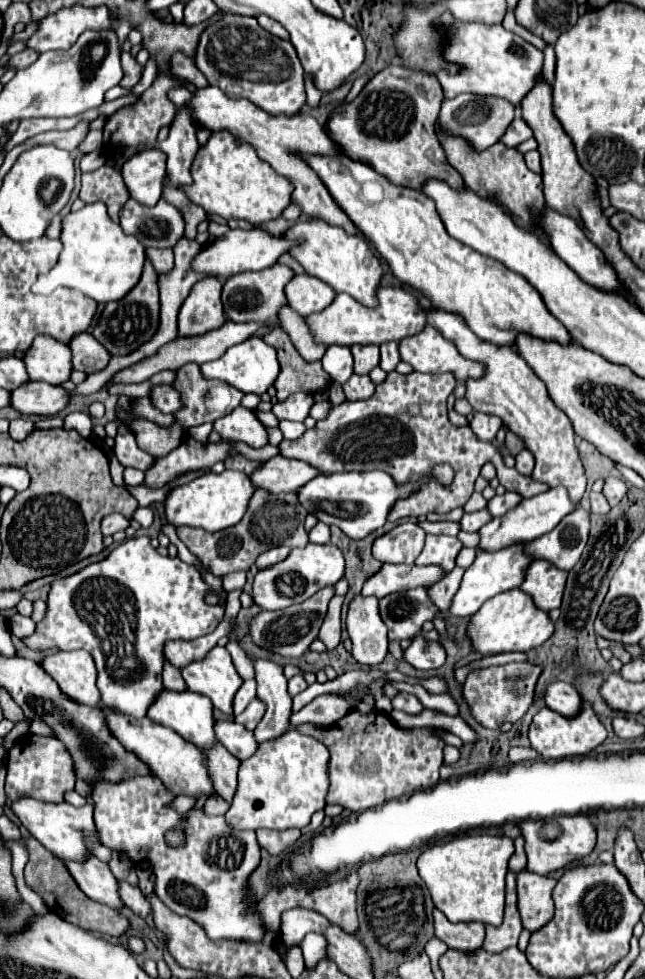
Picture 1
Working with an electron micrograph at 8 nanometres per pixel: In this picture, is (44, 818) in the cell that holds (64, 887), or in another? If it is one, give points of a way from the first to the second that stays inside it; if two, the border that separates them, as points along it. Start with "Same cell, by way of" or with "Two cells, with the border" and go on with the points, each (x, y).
Two cells, with the border (31, 836), (35, 837), (55, 857), (65, 862)

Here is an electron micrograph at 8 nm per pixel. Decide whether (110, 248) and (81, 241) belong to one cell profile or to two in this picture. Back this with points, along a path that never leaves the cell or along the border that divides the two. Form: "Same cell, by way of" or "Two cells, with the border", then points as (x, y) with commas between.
Same cell, by way of (96, 248)

